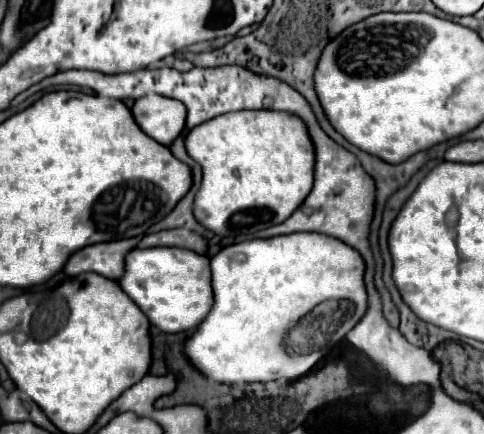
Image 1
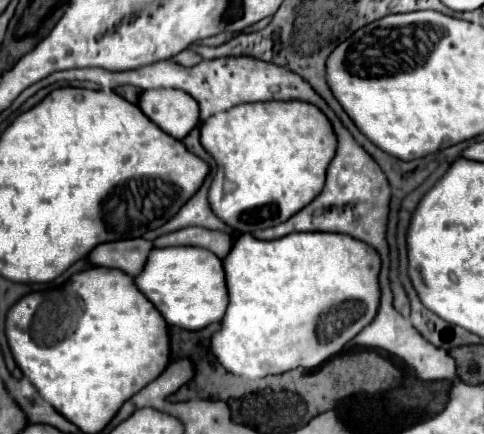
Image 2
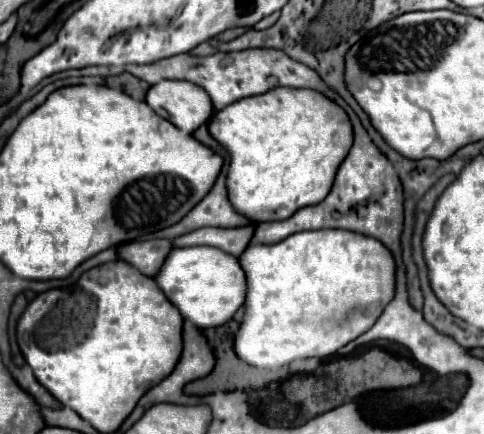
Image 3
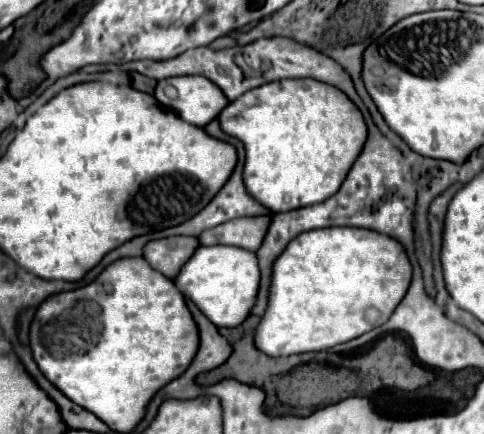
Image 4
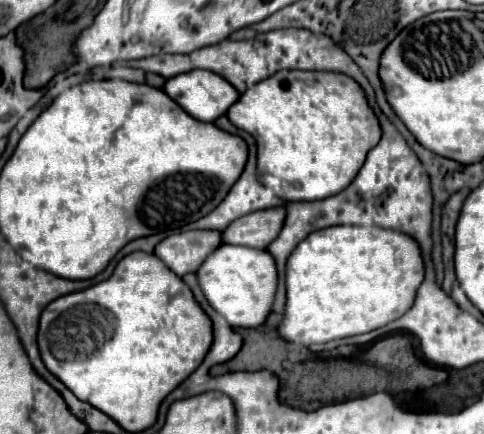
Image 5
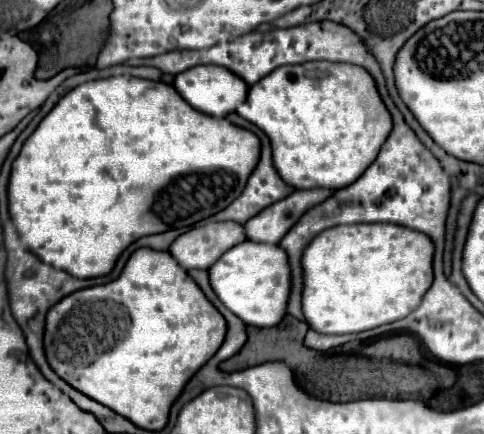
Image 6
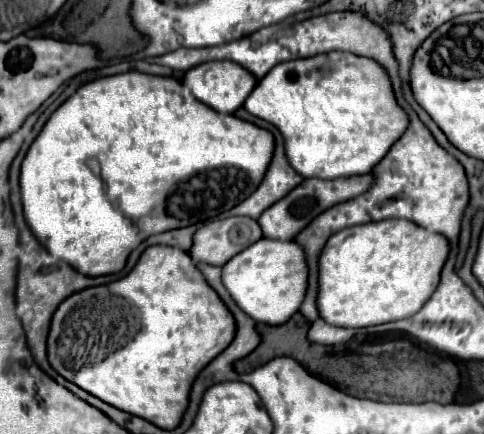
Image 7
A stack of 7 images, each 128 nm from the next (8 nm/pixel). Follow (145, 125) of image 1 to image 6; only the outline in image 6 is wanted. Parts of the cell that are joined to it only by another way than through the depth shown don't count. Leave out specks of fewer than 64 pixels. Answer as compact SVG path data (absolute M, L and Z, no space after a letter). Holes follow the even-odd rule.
M196 66L190 68L188 72L180 72L180 76L176 76L174 80L174 88L182 94L184 100L188 100L190 106L194 106L196 110L222 118L228 116L230 112L236 110L238 104L242 104L246 100L248 94L248 84L244 84L244 80L240 80L240 76L232 76L232 72L228 72L226 68L220 66Z

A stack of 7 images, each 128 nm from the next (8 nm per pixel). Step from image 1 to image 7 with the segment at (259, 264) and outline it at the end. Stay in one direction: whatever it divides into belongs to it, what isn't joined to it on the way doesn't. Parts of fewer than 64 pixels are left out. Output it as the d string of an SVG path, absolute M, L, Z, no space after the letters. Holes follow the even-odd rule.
M380 220L336 232L320 256L320 316L332 326L364 328L414 316L432 296L450 242L410 220Z

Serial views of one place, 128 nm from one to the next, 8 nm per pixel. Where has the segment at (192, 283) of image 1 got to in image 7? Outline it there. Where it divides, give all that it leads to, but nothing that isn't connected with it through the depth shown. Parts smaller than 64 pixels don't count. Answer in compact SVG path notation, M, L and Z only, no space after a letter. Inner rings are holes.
M262 238L224 264L224 286L238 306L256 322L284 324L298 312L308 290L308 264L304 250L294 240Z

